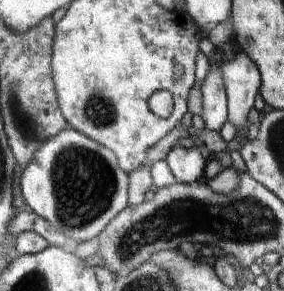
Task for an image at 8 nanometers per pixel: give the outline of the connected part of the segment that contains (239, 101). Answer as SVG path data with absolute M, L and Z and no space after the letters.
M239 49L234 59L222 61L222 77L228 97L227 118L240 133L261 91L261 72L250 55Z

